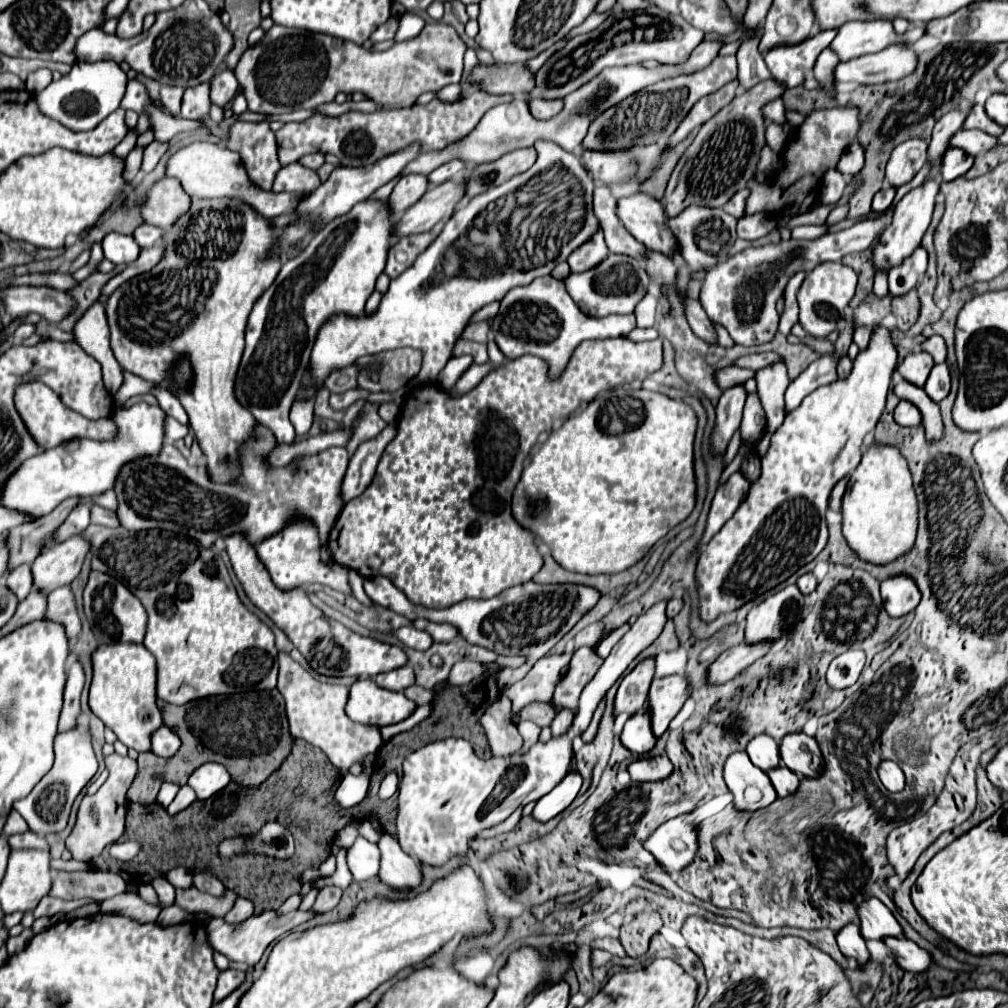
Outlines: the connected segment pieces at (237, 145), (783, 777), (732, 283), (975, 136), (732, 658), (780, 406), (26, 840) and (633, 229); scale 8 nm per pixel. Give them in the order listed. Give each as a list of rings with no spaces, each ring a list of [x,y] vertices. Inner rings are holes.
[[[238,121],[230,129],[228,149],[240,153],[248,177],[258,187],[266,191],[272,189],[274,177],[278,175],[278,169],[282,169],[282,163],[278,161],[278,143],[270,123]]]
[[[780,765],[776,769],[770,769],[768,777],[770,777],[778,797],[786,797],[786,795],[790,795],[798,789],[798,777],[790,769],[786,769],[784,765]]]
[[[894,207],[876,219],[856,223],[854,227],[836,233],[826,233],[816,241],[790,239],[780,241],[778,245],[764,245],[756,249],[750,247],[708,271],[700,289],[700,303],[714,323],[720,323],[728,329],[734,343],[746,347],[766,343],[774,337],[778,329],[776,301],[782,295],[788,279],[794,277],[798,271],[810,273],[820,263],[842,261],[850,253],[862,253],[870,249],[874,241],[882,235],[882,229],[890,225],[892,213]]]
[[[960,129],[958,133],[954,133],[954,137],[948,141],[948,149],[956,147],[966,151],[968,155],[978,155],[980,151],[988,151],[996,145],[996,139],[990,137],[984,131],[972,131],[972,129]]]
[[[762,641],[762,645],[746,645],[740,643],[736,647],[730,647],[726,653],[722,653],[708,669],[712,683],[724,683],[738,675],[744,667],[752,665],[756,659],[760,659],[766,651],[774,647],[774,643],[780,641]]]
[[[776,361],[774,365],[760,369],[756,373],[756,381],[758,381],[760,401],[768,417],[766,433],[762,433],[762,441],[758,441],[758,455],[764,457],[766,449],[770,447],[770,437],[784,421],[784,391],[790,385],[790,379],[788,379],[786,365],[782,361]]]
[[[30,831],[20,833],[20,835],[10,835],[8,843],[12,849],[44,849],[44,851],[50,849],[44,837],[38,837],[36,833],[30,833]]]
[[[644,193],[618,199],[618,217],[622,225],[652,251],[660,251],[668,257],[680,255],[674,233],[666,227],[666,215],[662,205]]]

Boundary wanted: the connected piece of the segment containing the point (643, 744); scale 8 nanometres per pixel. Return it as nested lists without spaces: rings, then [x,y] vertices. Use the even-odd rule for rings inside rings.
[[[650,709],[644,713],[638,713],[628,719],[624,725],[624,731],[620,735],[624,747],[628,747],[632,753],[648,753],[656,745],[656,737],[650,729]]]

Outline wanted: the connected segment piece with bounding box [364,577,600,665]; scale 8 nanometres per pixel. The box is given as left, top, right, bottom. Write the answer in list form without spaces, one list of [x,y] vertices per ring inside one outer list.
[[[374,577],[364,581],[366,595],[380,607],[392,609],[406,619],[414,621],[418,617],[426,617],[434,623],[450,623],[458,629],[458,633],[472,645],[486,647],[500,655],[526,655],[528,665],[534,665],[540,657],[544,657],[578,621],[586,615],[600,599],[598,591],[584,585],[538,585],[534,581],[510,587],[494,599],[464,599],[448,609],[424,609],[412,605],[406,595],[402,595],[390,579]]]

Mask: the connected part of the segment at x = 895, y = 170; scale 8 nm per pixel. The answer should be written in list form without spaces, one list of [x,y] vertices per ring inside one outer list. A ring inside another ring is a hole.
[[[922,139],[904,141],[890,155],[890,161],[886,165],[886,183],[894,185],[894,189],[910,183],[914,179],[914,175],[926,165],[926,161],[928,161],[926,141],[922,141]],[[910,151],[924,151],[924,153],[912,161]]]

